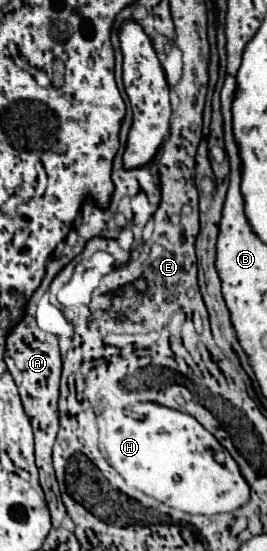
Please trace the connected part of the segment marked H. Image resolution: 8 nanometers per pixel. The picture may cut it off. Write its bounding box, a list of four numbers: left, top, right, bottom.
[99,402,249,514]

